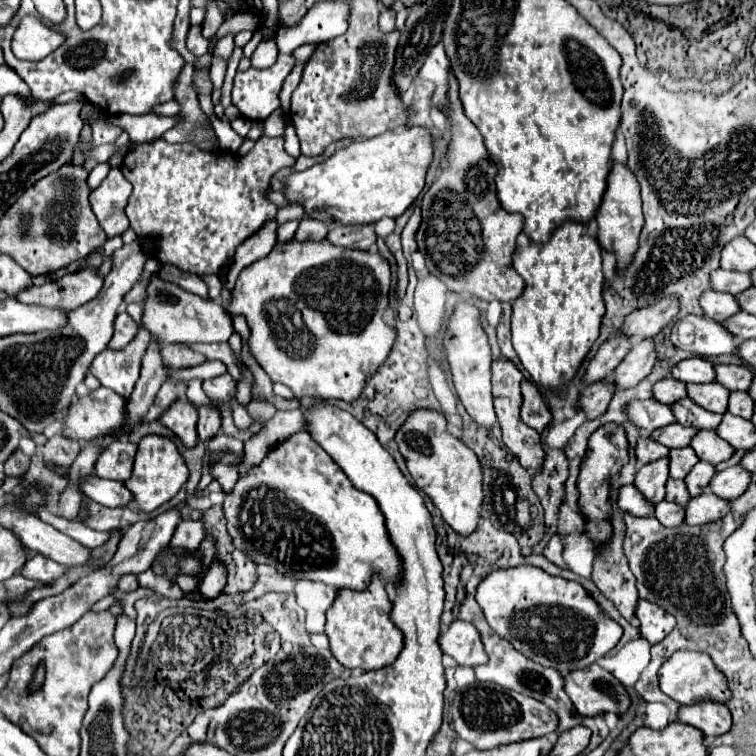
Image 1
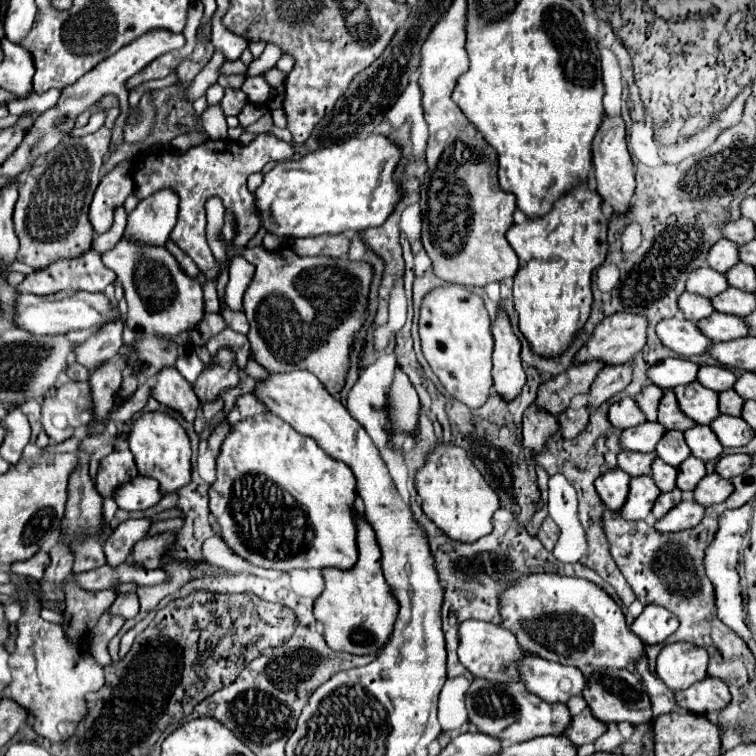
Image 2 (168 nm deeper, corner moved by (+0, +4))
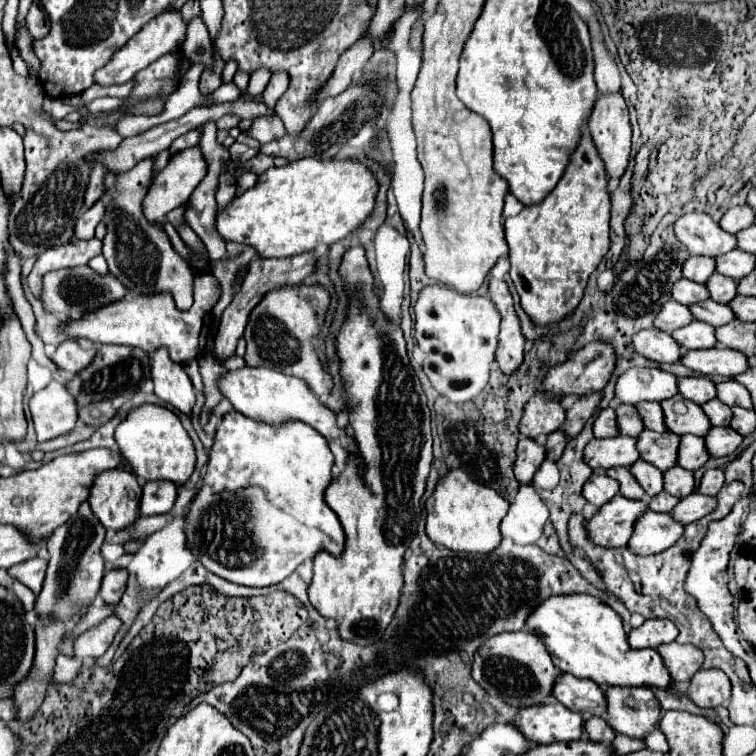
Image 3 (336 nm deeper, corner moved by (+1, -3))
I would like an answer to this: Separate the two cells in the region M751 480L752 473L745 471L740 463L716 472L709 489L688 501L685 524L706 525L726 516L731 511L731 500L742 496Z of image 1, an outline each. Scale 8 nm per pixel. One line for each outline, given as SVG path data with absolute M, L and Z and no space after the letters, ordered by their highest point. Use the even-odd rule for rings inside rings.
M739 463L721 472L716 472L709 484L709 489L721 499L734 500L748 490L751 480L752 473L745 471Z
M707 489L700 496L691 497L685 509L685 524L706 525L726 516L731 511L731 500L721 499Z

